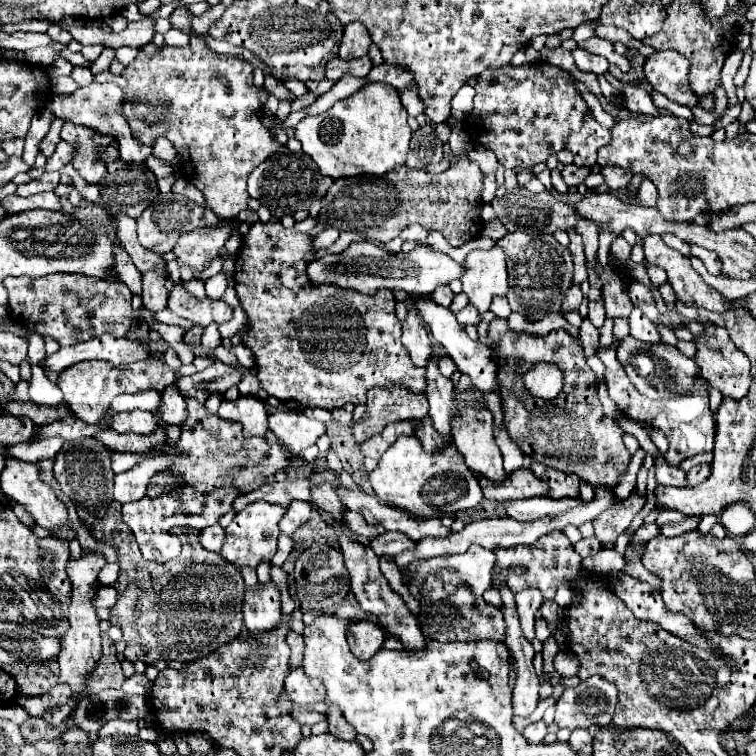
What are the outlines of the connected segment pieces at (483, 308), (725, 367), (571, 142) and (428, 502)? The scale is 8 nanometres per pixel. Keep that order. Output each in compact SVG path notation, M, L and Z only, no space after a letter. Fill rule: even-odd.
M500 248L474 250L468 254L464 266L468 268L462 276L464 294L480 314L488 312L492 298L508 294L506 260Z
M702 318L702 322L706 324L708 332L706 332L706 336L698 336L698 338L696 338L696 348L698 348L698 352L696 352L696 356L694 356L696 366L700 368L700 376L708 382L710 388L718 388L718 390L722 392L722 396L726 396L726 398L732 398L732 400L744 398L744 396L748 394L750 382L752 382L748 358L746 358L740 350L734 348L734 344L732 344L726 328L718 328L718 326L710 324L710 322L704 320L704 318Z
M588 114L584 116L584 123L578 132L570 132L566 138L566 148L574 152L574 164L576 166L588 166L592 168L596 164L596 152L600 146L610 142L610 130L602 128L598 120ZM584 152L584 154L576 154Z
M402 436L396 440L378 462L378 468L370 472L370 482L380 500L396 508L404 508L416 518L454 514L474 508L482 500L478 480L468 470L456 448L448 448L440 454L428 454L416 436Z

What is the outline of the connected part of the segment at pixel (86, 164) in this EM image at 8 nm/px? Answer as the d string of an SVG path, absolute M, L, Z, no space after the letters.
M64 122L60 138L64 142L70 142L76 146L72 166L78 170L78 174L88 182L88 184L98 184L102 174L106 172L104 162L98 156L98 148L102 146L112 146L114 140L98 136L98 132L92 132L90 128L78 128L76 124Z

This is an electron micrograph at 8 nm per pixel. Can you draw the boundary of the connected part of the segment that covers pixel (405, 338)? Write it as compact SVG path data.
M408 310L402 322L402 344L408 348L410 358L418 368L428 364L428 360L432 358L432 344L428 332L416 310Z

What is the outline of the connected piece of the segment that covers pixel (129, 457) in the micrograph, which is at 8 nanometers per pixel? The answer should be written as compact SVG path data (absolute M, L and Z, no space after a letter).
M110 452L110 462L112 462L112 470L130 470L134 468L134 464L138 464L144 456L140 454L130 454L130 452Z

